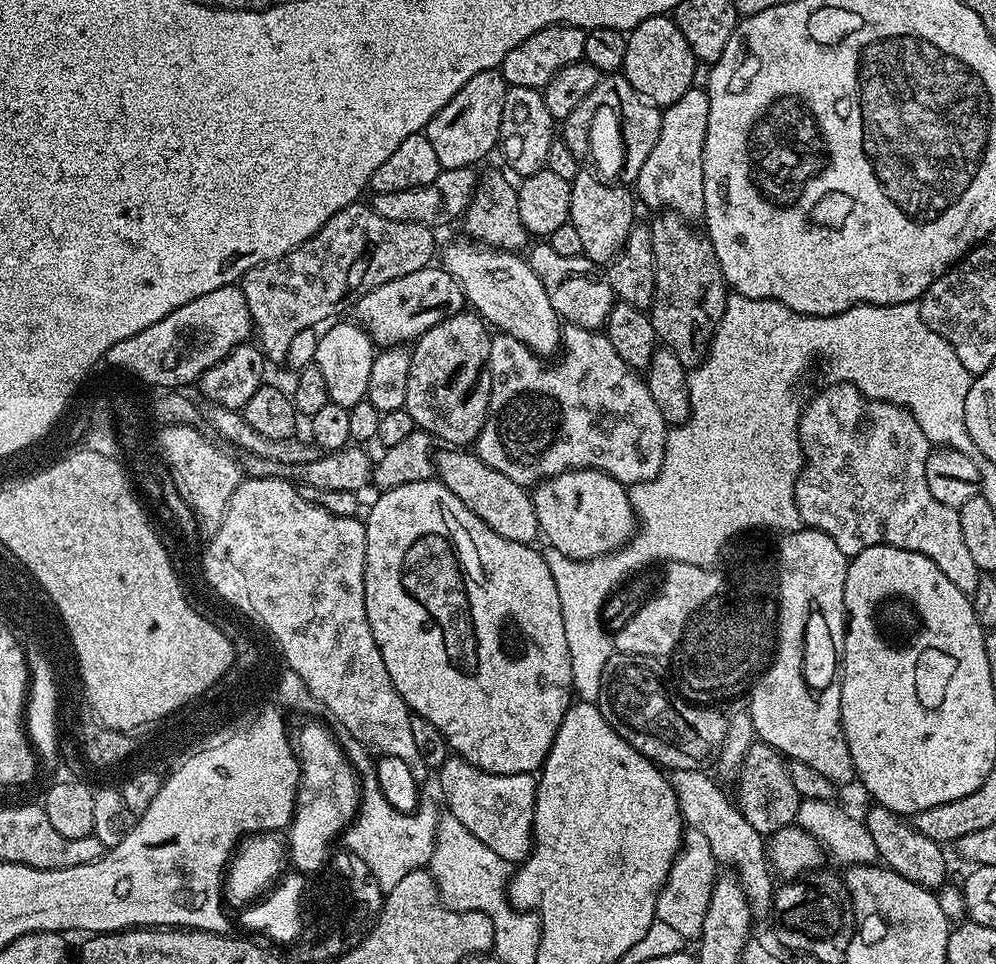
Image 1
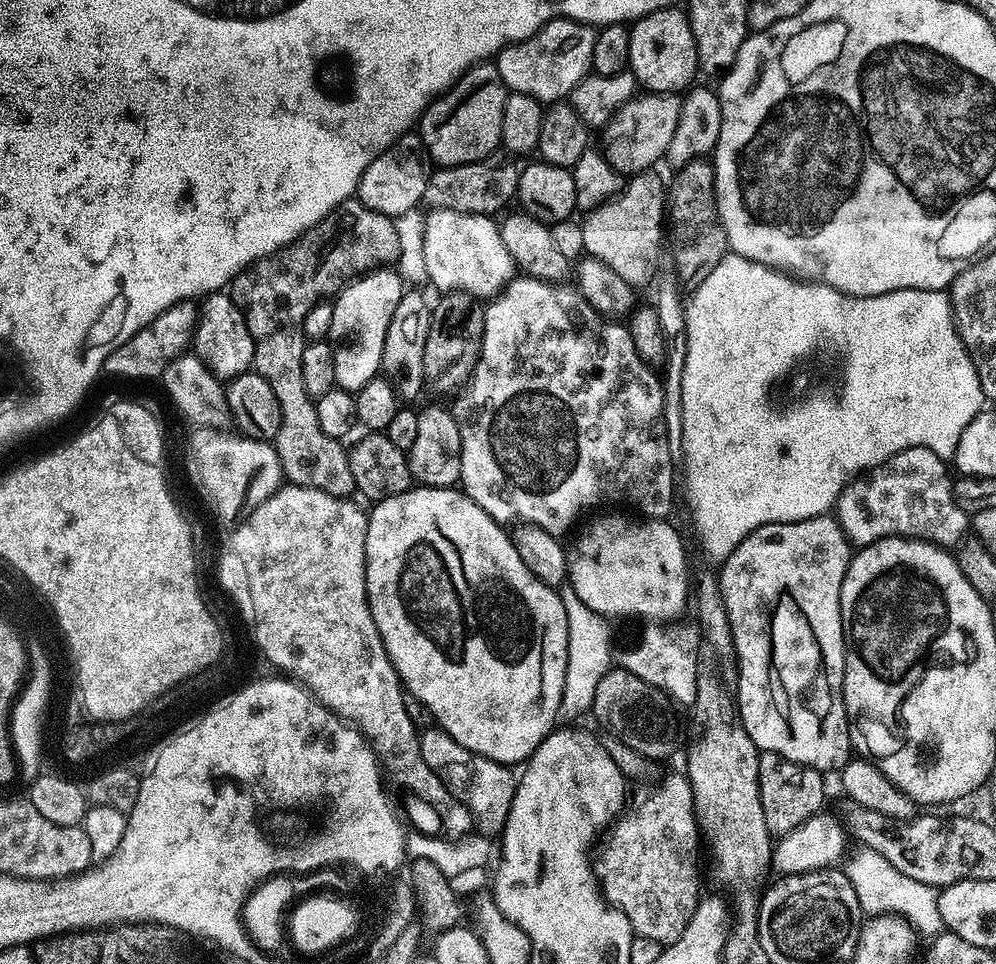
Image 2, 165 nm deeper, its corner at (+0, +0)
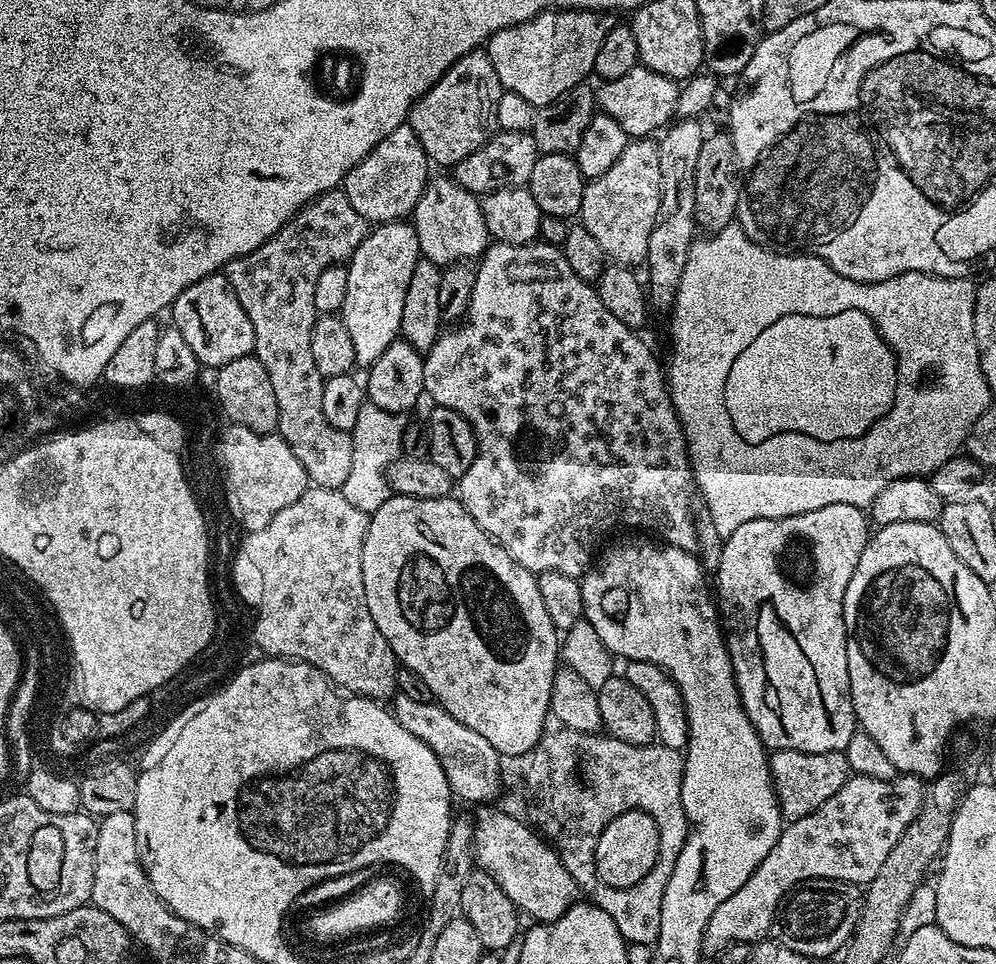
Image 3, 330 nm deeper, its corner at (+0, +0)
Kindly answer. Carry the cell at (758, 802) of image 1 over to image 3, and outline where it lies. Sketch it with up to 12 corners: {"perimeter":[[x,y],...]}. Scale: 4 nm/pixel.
{"perimeter":[[843,752],[769,755],[780,815],[806,818],[850,775]]}

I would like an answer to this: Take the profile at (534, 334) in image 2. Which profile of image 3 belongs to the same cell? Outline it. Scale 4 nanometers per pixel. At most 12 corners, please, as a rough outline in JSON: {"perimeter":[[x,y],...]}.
{"perimeter":[[489,243],[424,390],[533,574],[695,553],[656,356],[555,244]]}

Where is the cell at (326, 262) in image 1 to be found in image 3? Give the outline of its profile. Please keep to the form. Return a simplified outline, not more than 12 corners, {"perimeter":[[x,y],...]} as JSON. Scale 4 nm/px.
{"perimeter":[[315,196],[222,275],[274,386],[278,434],[318,488],[343,489],[351,435],[322,411],[310,351],[322,270],[369,221]]}

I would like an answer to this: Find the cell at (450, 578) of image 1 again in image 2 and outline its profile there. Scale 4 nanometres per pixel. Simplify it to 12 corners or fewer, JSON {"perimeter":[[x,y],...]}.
{"perimeter":[[459,487],[368,513],[405,692],[520,766],[557,727],[566,606]]}

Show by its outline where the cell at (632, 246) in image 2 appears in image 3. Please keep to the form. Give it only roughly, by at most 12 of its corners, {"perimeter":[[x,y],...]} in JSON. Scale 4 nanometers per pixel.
{"perimeter":[[636,138],[587,181],[579,223],[609,261],[648,259],[659,143]]}

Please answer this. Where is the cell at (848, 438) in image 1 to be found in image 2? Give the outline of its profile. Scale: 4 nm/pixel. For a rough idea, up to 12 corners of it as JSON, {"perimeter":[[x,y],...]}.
{"perimeter":[[914,446],[844,484],[853,545],[969,535],[945,457]]}

